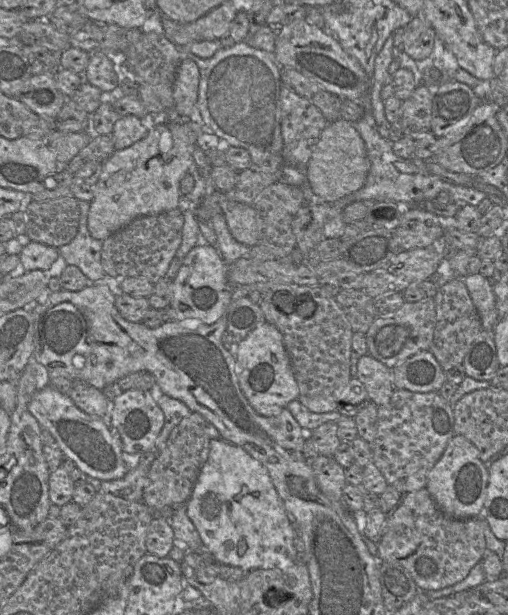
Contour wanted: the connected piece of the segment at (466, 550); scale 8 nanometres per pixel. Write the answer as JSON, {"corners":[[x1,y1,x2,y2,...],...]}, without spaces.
{"corners":[[427,488,406,493,401,504,387,515,383,536,377,543,378,558,404,567,420,591,452,586,483,559,486,541,482,519,481,515,479,519,462,523,443,517,434,507]]}

